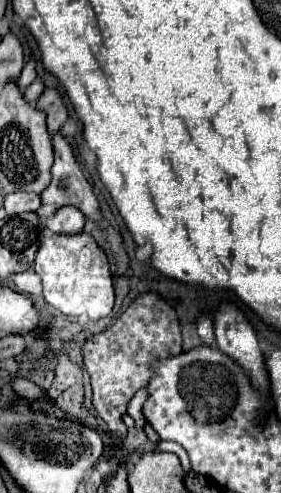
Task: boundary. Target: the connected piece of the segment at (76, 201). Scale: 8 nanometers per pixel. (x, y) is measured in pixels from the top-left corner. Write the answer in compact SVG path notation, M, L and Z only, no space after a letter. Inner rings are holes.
M56 134L54 136L54 140L52 140L52 144L54 144L54 166L52 166L52 182L50 182L50 186L40 194L40 200L42 200L42 204L40 204L40 208L36 210L36 214L38 214L38 220L46 220L46 218L50 218L60 206L66 206L66 204L72 204L72 206L76 206L76 208L80 208L82 210L82 214L84 216L88 216L88 218L92 218L92 220L100 220L102 218L102 214L100 214L100 204L98 204L98 200L96 200L96 196L94 196L94 192L92 192L92 186L88 184L88 180L84 178L84 174L82 174L82 170L80 170L80 166L78 166L78 162L74 160L74 154L72 154L72 148L70 148L70 144L66 142L66 138L62 138L60 134Z

